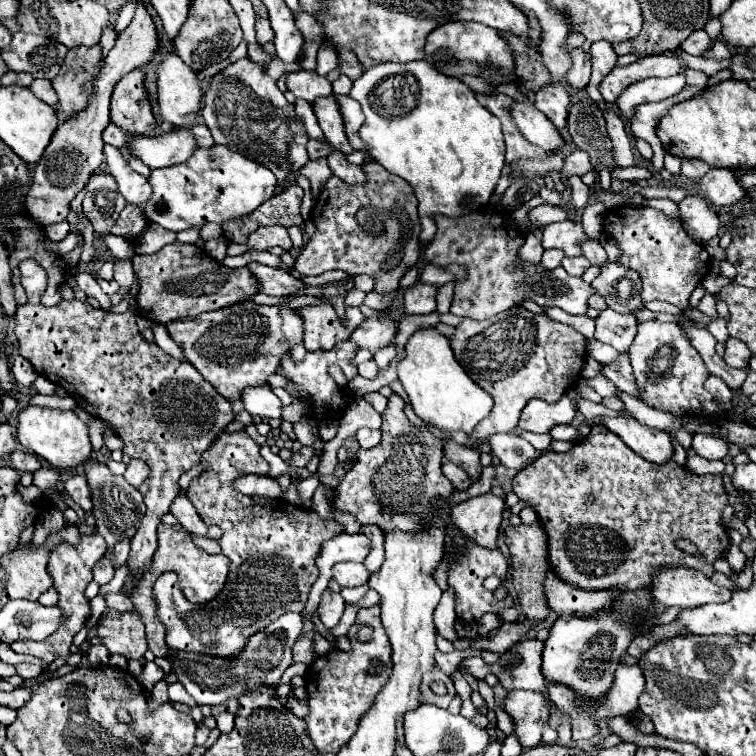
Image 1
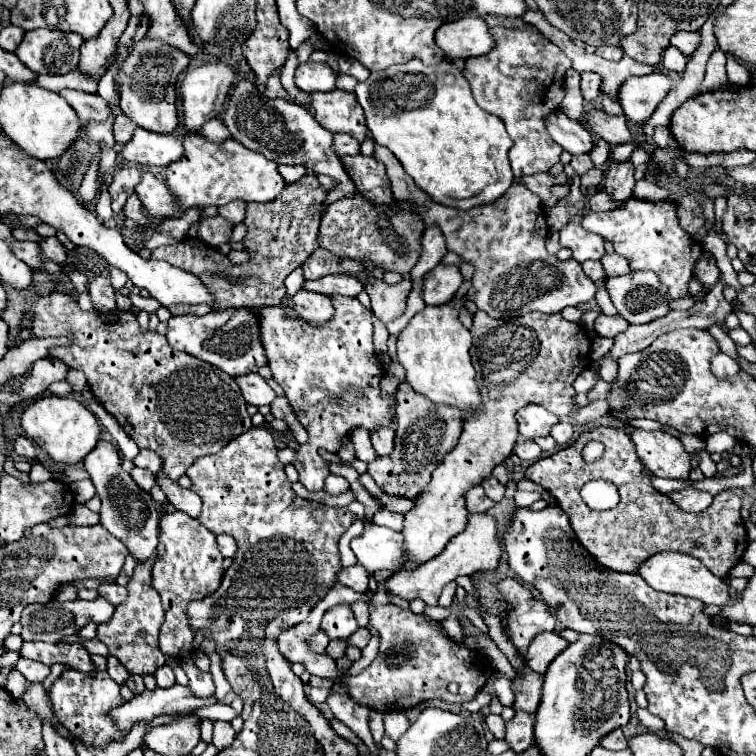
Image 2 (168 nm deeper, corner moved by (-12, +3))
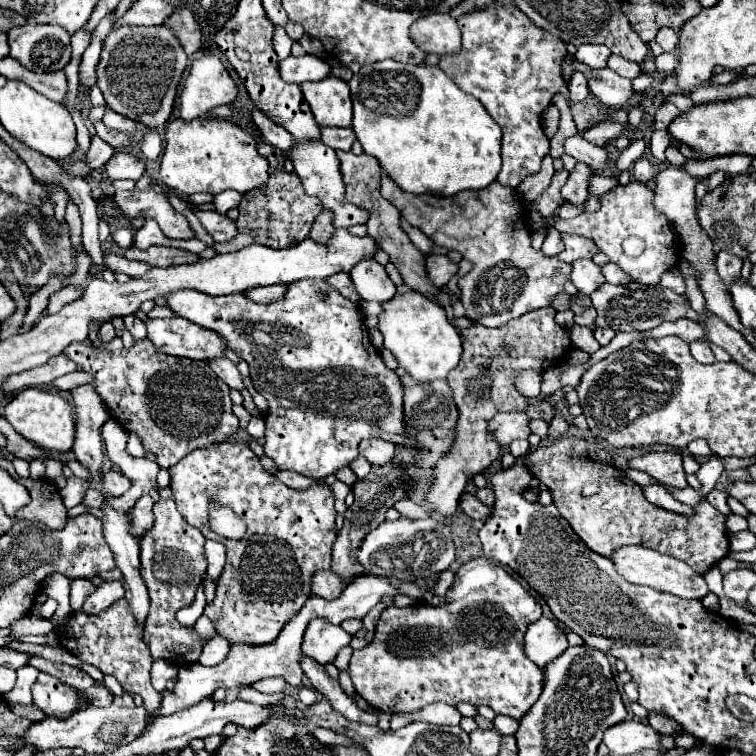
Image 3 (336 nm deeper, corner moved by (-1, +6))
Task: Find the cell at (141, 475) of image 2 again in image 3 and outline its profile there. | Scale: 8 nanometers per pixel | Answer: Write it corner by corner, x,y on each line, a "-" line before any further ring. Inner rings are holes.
109,470
103,474
103,488
107,496
121,496
125,494
125,490
129,490
129,486
131,486
129,478
125,478
125,474
121,472

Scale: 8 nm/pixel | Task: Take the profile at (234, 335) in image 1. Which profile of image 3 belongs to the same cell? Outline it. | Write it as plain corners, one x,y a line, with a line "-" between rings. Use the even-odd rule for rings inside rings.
173,316
173,318
165,318
165,320
149,318
145,324
147,324
147,332
149,332
147,338
163,354
191,358
191,360
213,360
213,358
221,358
225,354
225,340
217,332
205,330
205,328
189,322
187,318
181,318
181,316

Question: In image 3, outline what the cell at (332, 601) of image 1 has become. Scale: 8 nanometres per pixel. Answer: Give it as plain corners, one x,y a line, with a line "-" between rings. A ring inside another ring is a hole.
313,618
305,630
303,636
303,654
311,656
319,664
333,662
337,652
353,640
351,634
347,634
341,626
333,626
331,622
325,622
325,618

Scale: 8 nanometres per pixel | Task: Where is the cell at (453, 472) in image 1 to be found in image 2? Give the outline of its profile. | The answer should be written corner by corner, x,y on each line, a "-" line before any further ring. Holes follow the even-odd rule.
480,485
472,487
466,493
466,507
470,513
488,513
494,507
494,501
490,501

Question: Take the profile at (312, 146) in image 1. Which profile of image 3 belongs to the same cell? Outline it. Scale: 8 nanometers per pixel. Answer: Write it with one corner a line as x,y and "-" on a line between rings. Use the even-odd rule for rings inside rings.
321,128
321,140
333,150
351,150
355,132
353,128

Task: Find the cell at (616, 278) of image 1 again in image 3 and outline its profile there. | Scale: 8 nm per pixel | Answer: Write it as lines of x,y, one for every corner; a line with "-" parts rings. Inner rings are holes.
629,282
625,286
615,286
615,284
601,284
593,294
591,294
591,302
597,310
597,322
595,326
603,326
603,328
613,328
615,332
643,332
643,330
651,330
667,320
679,320
679,318
691,318
702,322
705,315
699,315
689,302
685,302
683,296
671,292
669,288
663,286
645,286
639,282

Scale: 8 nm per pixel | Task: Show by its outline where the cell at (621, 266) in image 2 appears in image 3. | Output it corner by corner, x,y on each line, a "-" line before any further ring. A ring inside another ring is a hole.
613,262
603,264
603,266
601,266
601,270
603,270
605,280
607,280
607,282
611,282
611,284
629,284
629,282
631,282
631,280
629,280
629,276
627,276
619,266
613,266

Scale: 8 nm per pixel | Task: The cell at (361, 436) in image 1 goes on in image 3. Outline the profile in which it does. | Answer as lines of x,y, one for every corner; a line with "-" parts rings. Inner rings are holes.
371,438
371,440
363,440
359,444
359,454
365,456
371,464
381,466
381,464
387,464
393,458
395,446
391,442
385,442
385,440

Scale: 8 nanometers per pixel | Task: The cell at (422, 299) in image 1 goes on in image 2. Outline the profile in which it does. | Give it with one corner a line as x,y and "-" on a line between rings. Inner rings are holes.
436,265
424,277
424,301
426,305
442,305
450,301
462,285
462,273
456,265

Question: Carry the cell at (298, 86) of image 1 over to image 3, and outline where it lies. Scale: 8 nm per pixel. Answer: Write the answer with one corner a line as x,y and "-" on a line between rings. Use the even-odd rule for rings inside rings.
311,54
305,56
289,56
279,62
281,78
289,84
303,84
303,82
321,82
325,76
331,74
331,66

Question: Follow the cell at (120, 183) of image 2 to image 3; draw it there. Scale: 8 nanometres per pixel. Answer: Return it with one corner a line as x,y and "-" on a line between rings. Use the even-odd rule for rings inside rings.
125,152
115,154
107,164
105,164
105,176
113,182
113,180
121,180
121,178
131,178
131,180
139,180
145,172
145,164

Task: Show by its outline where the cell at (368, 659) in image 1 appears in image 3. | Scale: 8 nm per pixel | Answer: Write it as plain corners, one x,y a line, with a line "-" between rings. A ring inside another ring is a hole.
487,558
469,560
459,568
447,600
447,606
389,606
381,612
373,642
363,650
355,650
349,662
349,674
357,694
375,710
389,714
411,712
441,700
451,706
459,702
471,702
475,706
489,704
495,714
519,720
537,702
543,688
541,668
523,652
523,634
531,622
541,618
541,604
499,564

